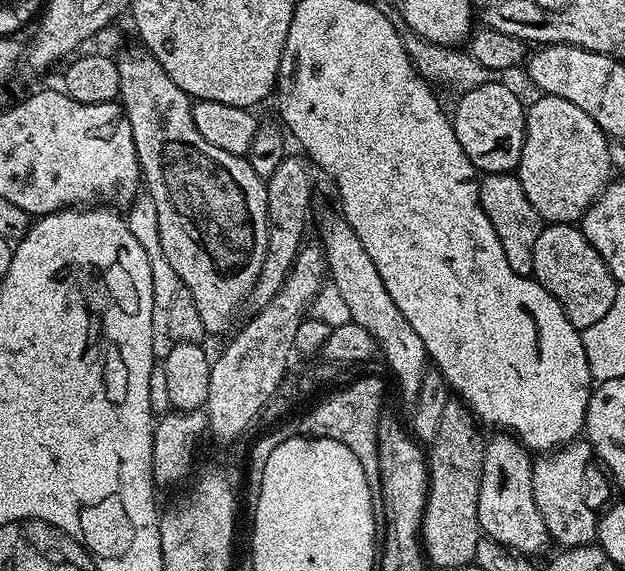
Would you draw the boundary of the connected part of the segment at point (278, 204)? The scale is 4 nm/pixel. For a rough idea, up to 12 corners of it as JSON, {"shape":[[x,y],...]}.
{"shape":[[285,157],[265,184],[267,252],[247,299],[280,292],[303,245],[314,171]]}

